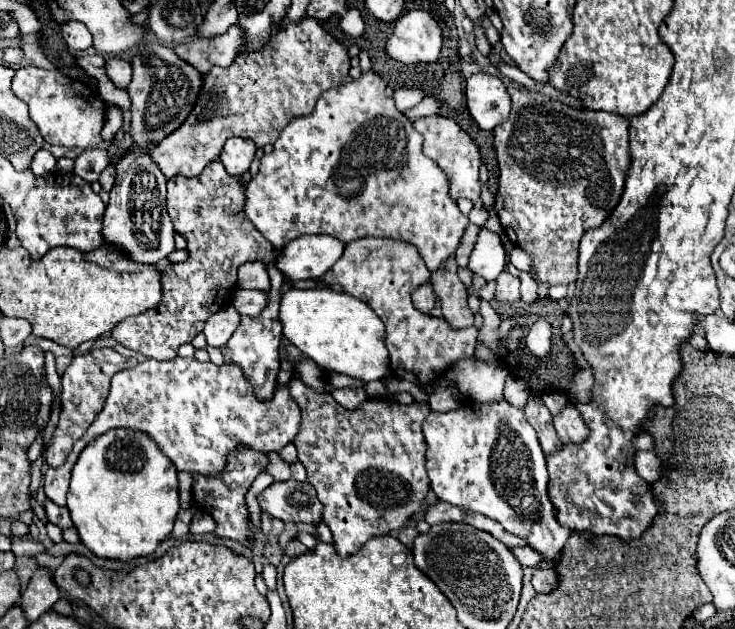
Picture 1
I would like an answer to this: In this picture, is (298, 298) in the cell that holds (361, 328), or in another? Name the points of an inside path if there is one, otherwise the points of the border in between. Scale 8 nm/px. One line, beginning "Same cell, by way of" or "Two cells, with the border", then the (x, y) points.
Same cell, by way of (351, 316), (315, 317)

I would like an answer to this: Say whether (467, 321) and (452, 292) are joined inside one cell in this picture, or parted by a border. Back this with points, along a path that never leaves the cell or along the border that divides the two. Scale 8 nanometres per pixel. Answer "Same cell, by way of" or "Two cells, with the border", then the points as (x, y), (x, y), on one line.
Same cell, by way of (455, 308)

